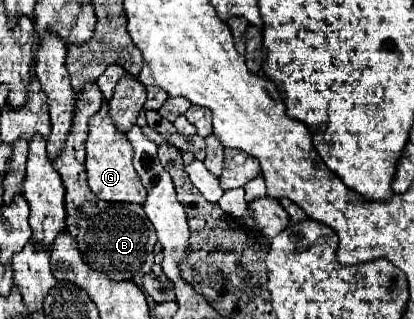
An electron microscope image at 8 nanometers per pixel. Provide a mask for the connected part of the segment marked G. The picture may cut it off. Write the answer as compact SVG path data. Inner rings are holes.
M103 104L89 120L89 136L85 142L87 148L87 182L91 192L105 202L129 202L129 204L143 204L147 190L143 188L135 168L133 168L133 148L131 142L125 138L123 132L117 130L109 116L109 106Z

